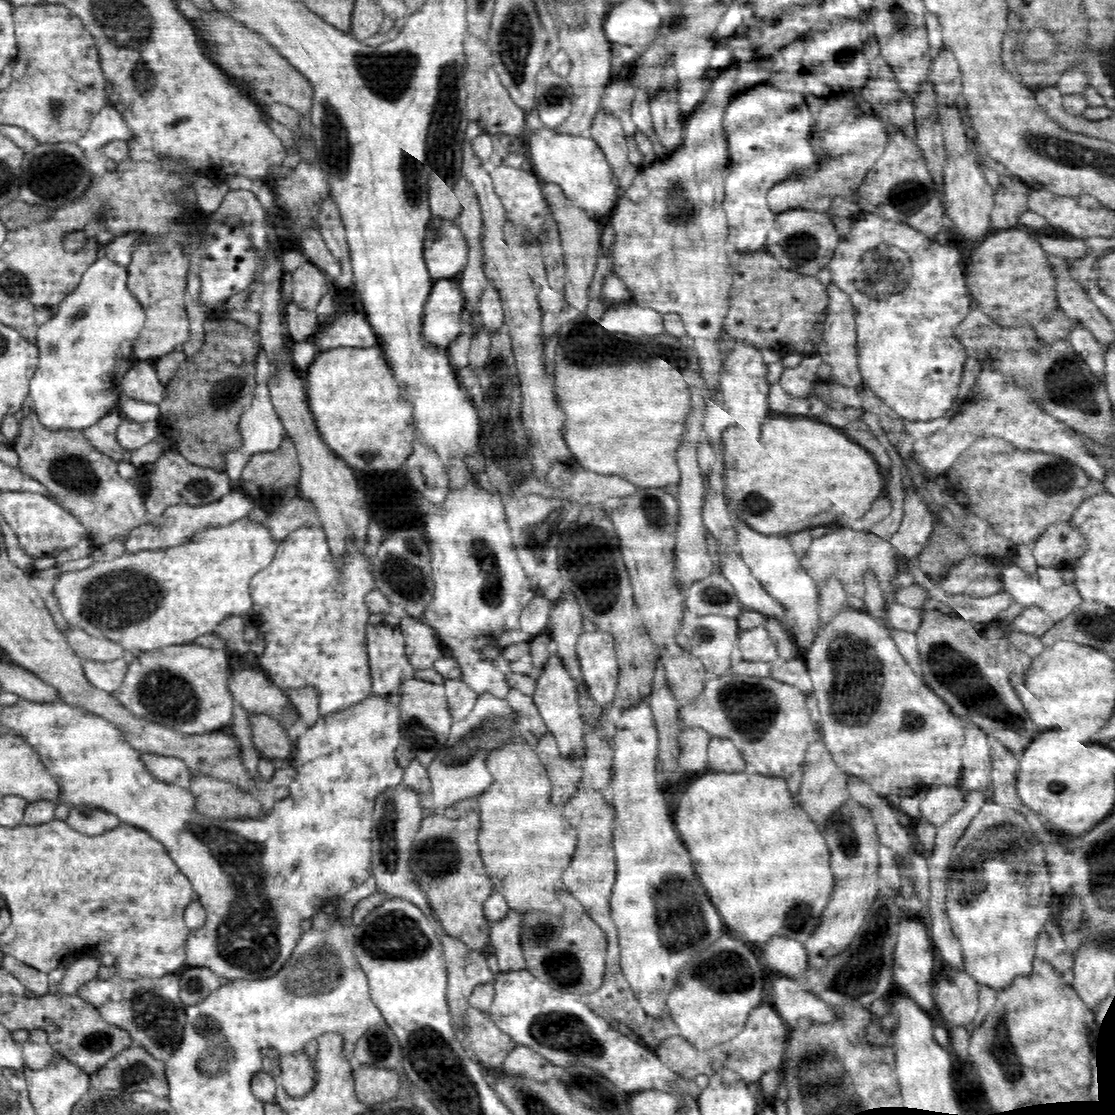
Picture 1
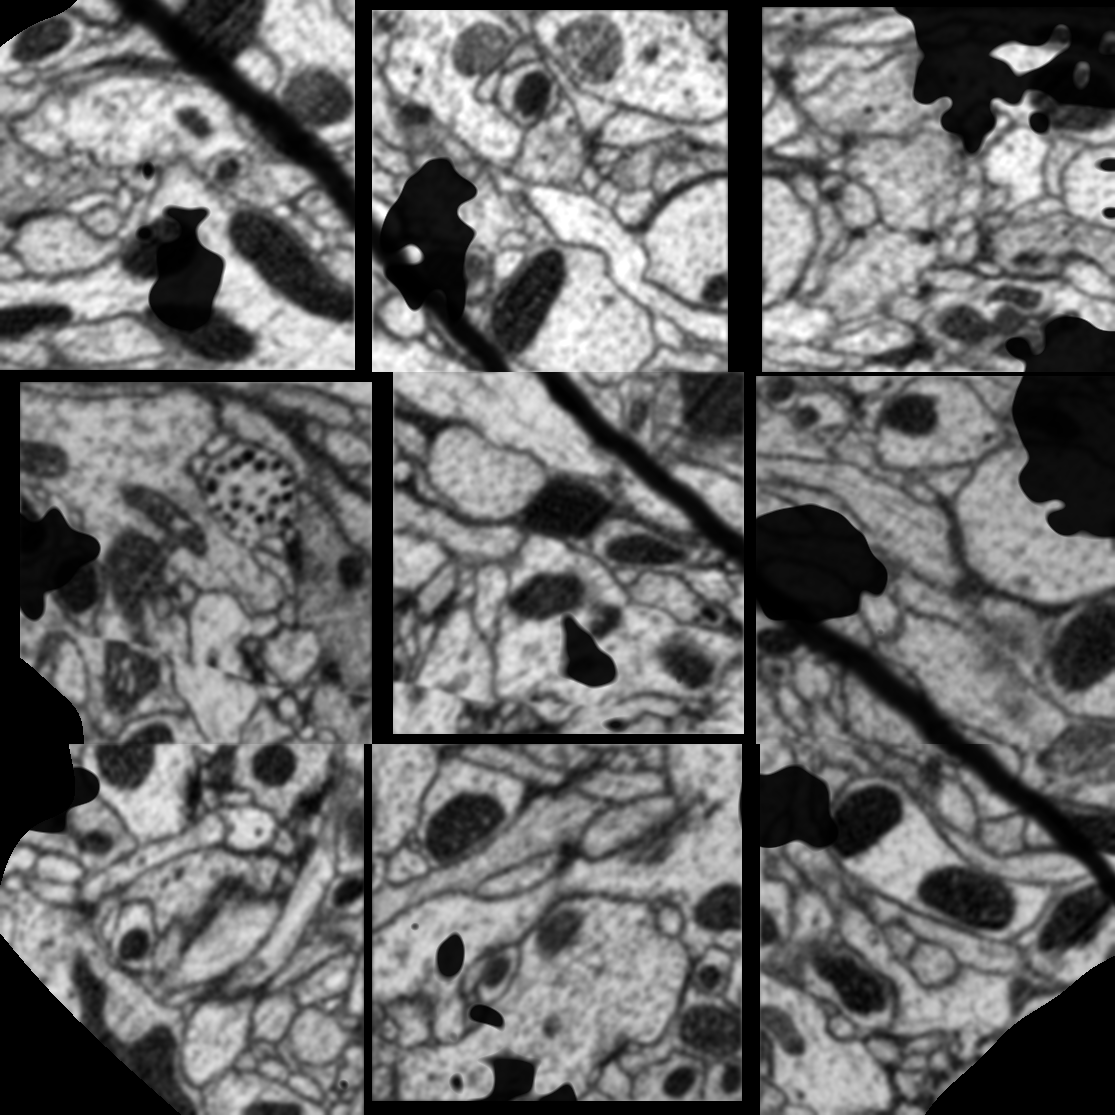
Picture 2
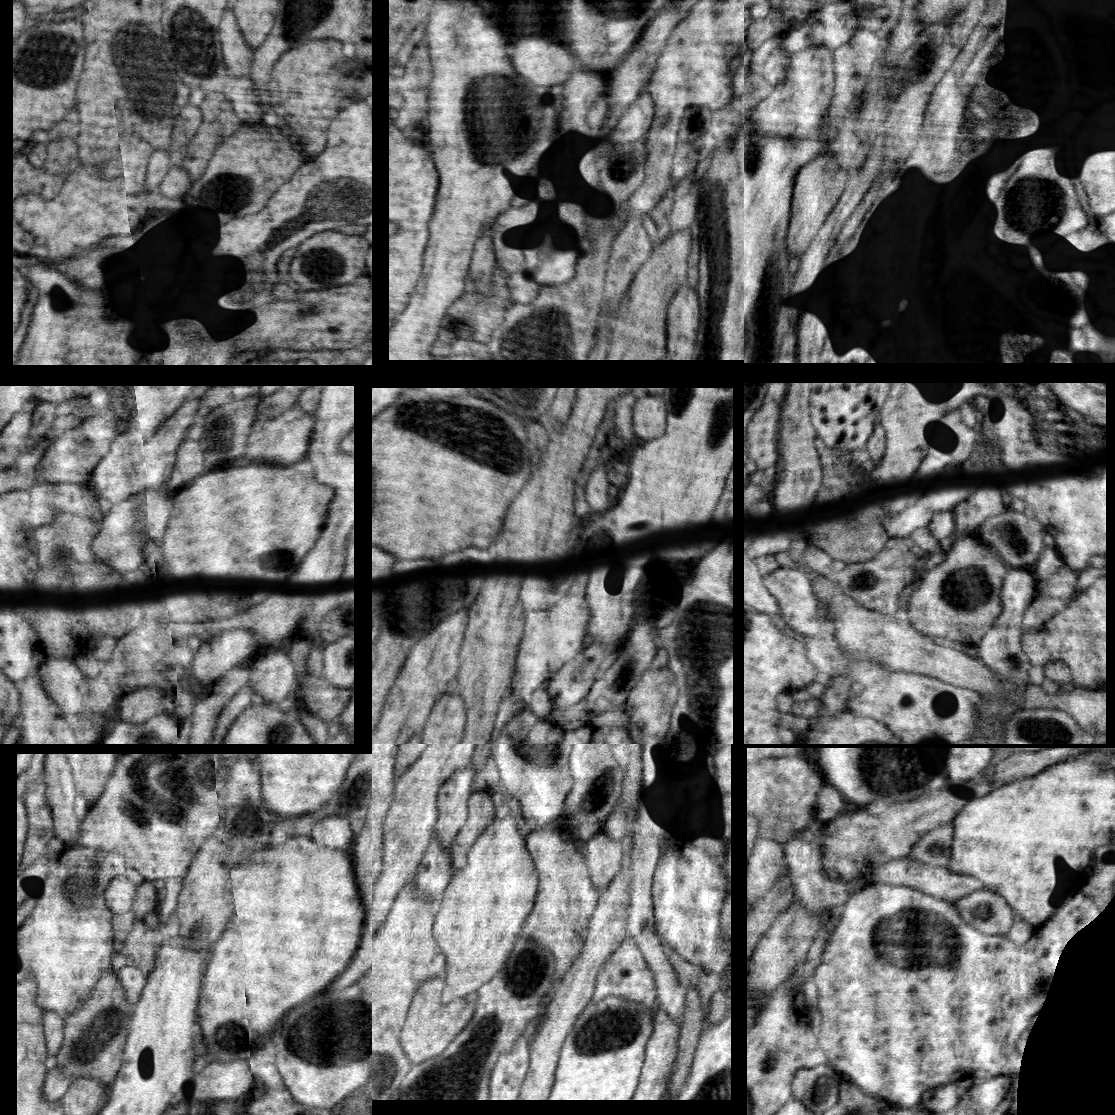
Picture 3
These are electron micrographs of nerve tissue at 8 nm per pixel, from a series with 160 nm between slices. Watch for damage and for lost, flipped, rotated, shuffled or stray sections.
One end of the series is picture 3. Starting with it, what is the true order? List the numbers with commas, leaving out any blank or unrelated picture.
3, 2, 1

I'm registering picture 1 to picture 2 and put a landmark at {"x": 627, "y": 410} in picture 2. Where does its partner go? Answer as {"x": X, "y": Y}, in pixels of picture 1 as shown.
{"x": 581, "y": 494}

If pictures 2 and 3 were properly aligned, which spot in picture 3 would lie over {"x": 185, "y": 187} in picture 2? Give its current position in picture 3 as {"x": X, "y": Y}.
{"x": 732, "y": 93}

